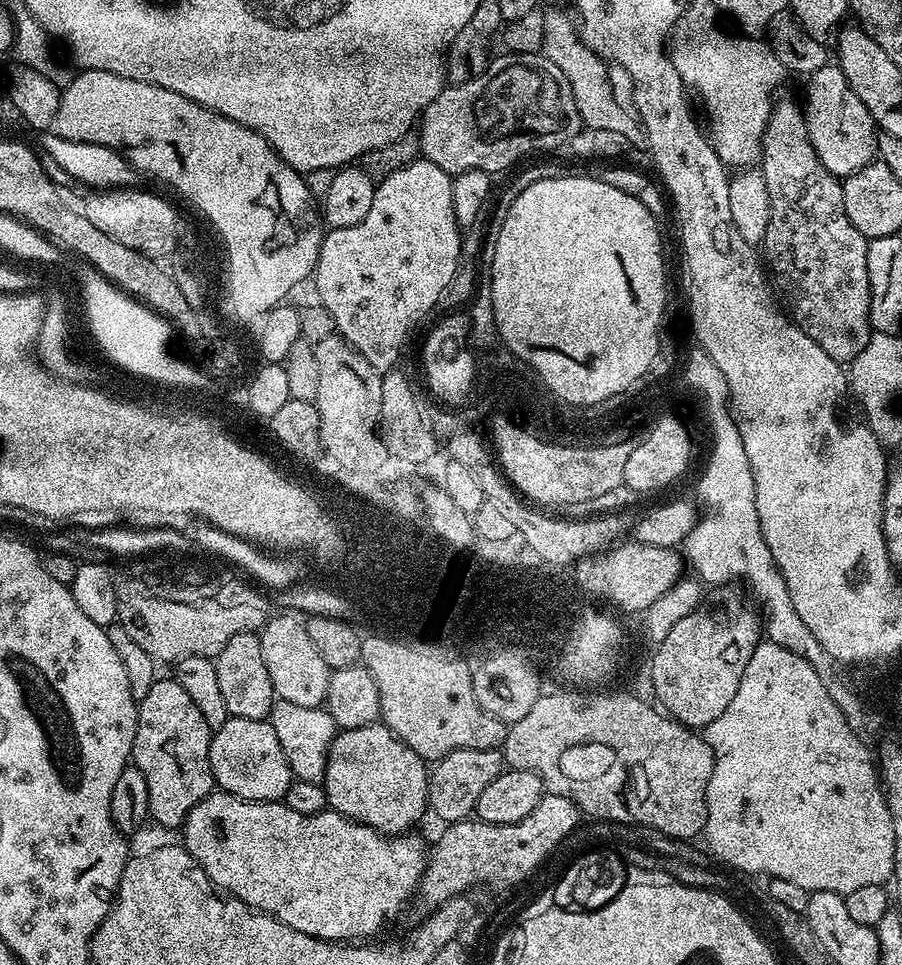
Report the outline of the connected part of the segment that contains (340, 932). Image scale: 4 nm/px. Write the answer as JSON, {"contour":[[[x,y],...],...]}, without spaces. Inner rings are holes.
{"contour":[[[214,790],[211,792],[209,796],[207,796],[202,802],[198,802],[198,806],[194,806],[194,810],[190,810],[190,814],[186,819],[184,819],[182,825],[182,833],[184,832],[184,840],[182,839],[182,847],[185,848],[188,853],[196,861],[198,862],[198,866],[202,866],[202,870],[207,876],[212,880],[212,883],[216,885],[217,889],[221,892],[227,892],[230,896],[237,896],[243,902],[243,904],[248,904],[252,908],[255,908],[257,912],[265,912],[267,916],[273,916],[275,920],[278,922],[282,922],[286,926],[290,926],[294,930],[298,930],[302,934],[310,934],[311,936],[315,936],[317,940],[330,940],[333,942],[360,942],[365,938],[372,938],[368,936],[372,936],[375,932],[380,932],[384,928],[384,923],[387,920],[392,920],[396,915],[400,912],[400,907],[403,906],[404,903],[407,902],[408,899],[413,899],[414,893],[419,889],[420,879],[422,878],[422,874],[424,873],[424,866],[428,862],[428,854],[430,851],[429,845],[426,843],[424,845],[424,840],[420,836],[412,836],[416,834],[385,834],[383,832],[379,832],[378,830],[374,830],[370,826],[366,826],[365,824],[359,824],[358,821],[350,819],[349,816],[343,816],[341,812],[334,812],[331,810],[325,810],[319,812],[318,814],[298,814],[298,810],[290,810],[284,803],[282,802],[257,802],[255,800],[239,800],[236,796],[231,796],[229,792],[222,792],[219,790]]]}

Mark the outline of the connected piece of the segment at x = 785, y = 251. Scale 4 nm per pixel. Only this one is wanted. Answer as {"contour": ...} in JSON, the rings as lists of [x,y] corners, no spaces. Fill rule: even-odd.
{"contour":[[[780,100],[772,108],[772,113],[767,116],[762,124],[764,137],[762,138],[762,150],[760,151],[760,159],[758,161],[758,170],[764,175],[766,182],[766,194],[770,194],[770,220],[766,226],[766,234],[762,245],[762,260],[766,265],[767,271],[770,273],[771,283],[774,285],[775,291],[782,297],[783,303],[786,305],[787,311],[790,313],[796,324],[810,338],[814,338],[814,342],[818,342],[818,346],[822,346],[822,350],[826,350],[826,354],[830,354],[830,358],[834,358],[842,365],[847,365],[867,344],[867,340],[873,334],[873,326],[870,322],[870,278],[866,270],[866,250],[868,249],[869,239],[863,236],[857,230],[850,218],[846,218],[846,206],[842,202],[842,190],[844,185],[841,177],[830,174],[816,154],[808,137],[806,130],[806,122],[804,121],[804,110],[799,103],[796,104],[792,100]]]}

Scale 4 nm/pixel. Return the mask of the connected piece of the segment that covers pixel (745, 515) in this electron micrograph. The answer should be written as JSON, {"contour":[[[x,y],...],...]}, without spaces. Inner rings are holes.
{"contour":[[[696,352],[692,364],[688,366],[688,380],[696,386],[696,394],[708,396],[710,401],[708,413],[716,427],[716,434],[710,439],[712,453],[708,456],[708,465],[705,466],[704,473],[696,484],[702,515],[684,539],[683,555],[690,568],[701,576],[696,575],[705,585],[745,580],[752,587],[753,594],[764,603],[763,635],[771,643],[790,650],[792,654],[798,654],[800,658],[806,658],[806,662],[814,666],[818,678],[836,680],[836,672],[832,672],[832,656],[824,649],[822,642],[818,642],[818,638],[810,634],[810,626],[806,626],[806,622],[798,618],[798,610],[794,610],[794,602],[790,602],[786,582],[777,570],[770,550],[766,546],[766,538],[758,522],[758,506],[754,492],[754,474],[750,470],[750,458],[746,458],[742,438],[731,430],[735,417],[730,409],[729,384],[725,375],[722,374],[722,370],[716,370],[706,356]]]}

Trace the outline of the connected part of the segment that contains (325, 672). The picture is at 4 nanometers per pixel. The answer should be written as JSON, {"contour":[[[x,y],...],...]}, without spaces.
{"contour":[[[272,614],[259,629],[262,662],[270,673],[272,691],[279,699],[295,702],[297,706],[321,707],[328,698],[330,670],[310,643],[310,634],[304,629],[305,621],[296,614]]]}

